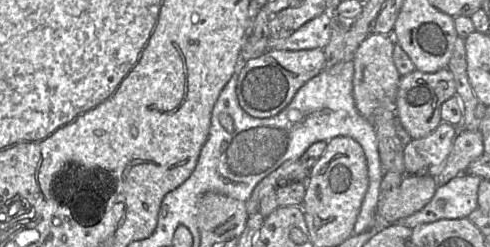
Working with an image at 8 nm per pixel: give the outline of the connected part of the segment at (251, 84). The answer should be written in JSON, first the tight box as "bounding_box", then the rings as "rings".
{"bounding_box":[236,49,325,118],"rings":[[[323,49],[273,50],[244,61],[238,68],[236,94],[242,109],[255,118],[270,118],[285,109],[297,91],[325,69]]]}

